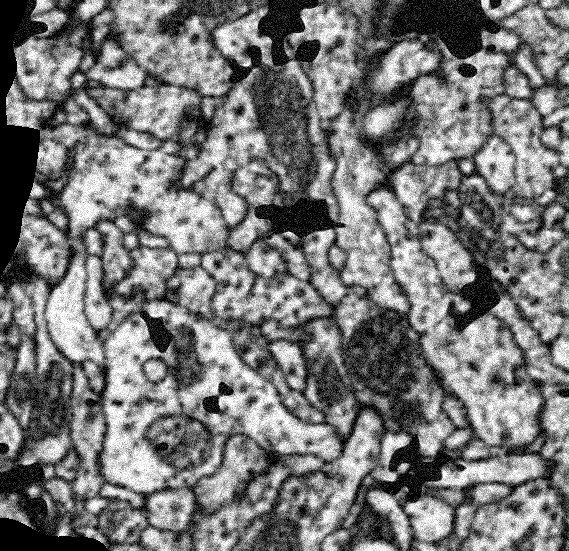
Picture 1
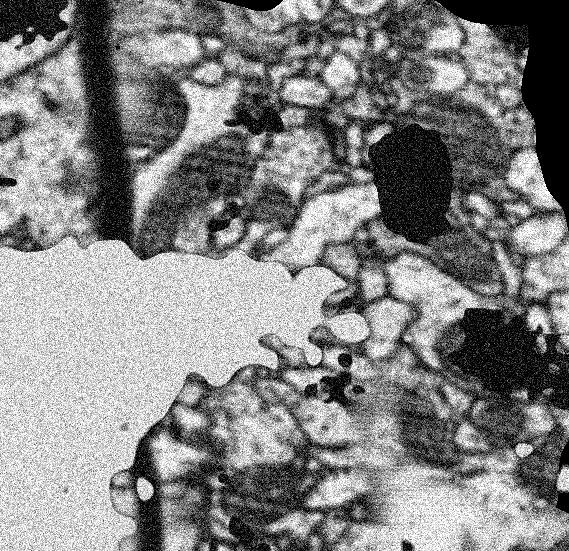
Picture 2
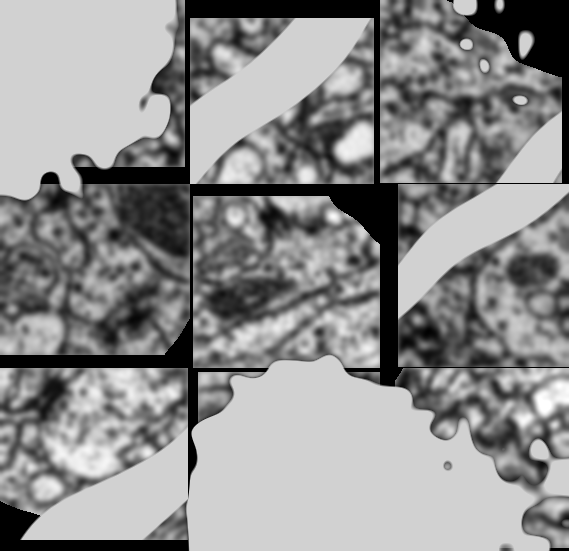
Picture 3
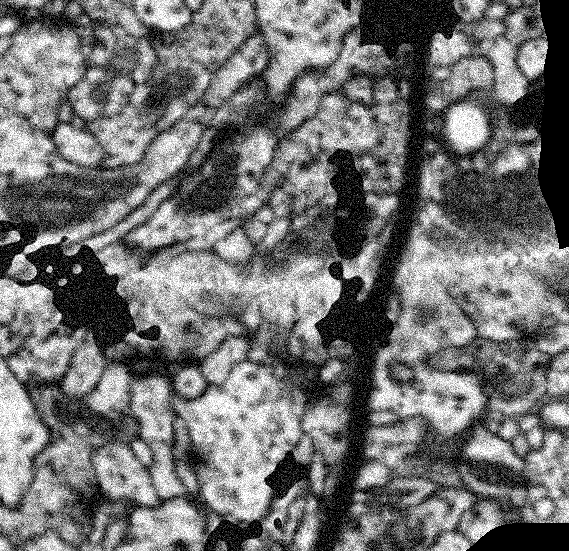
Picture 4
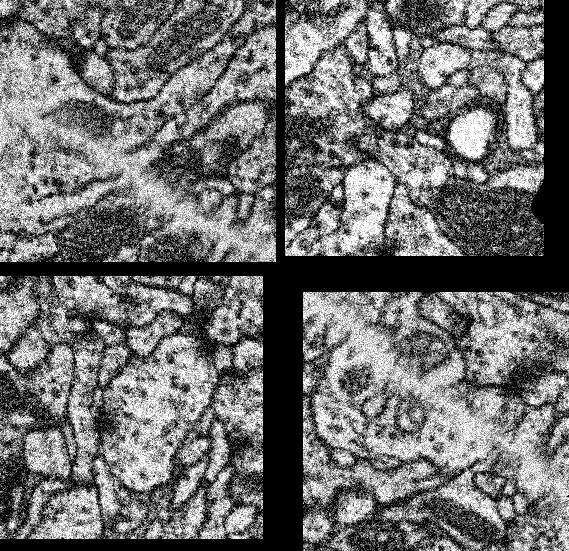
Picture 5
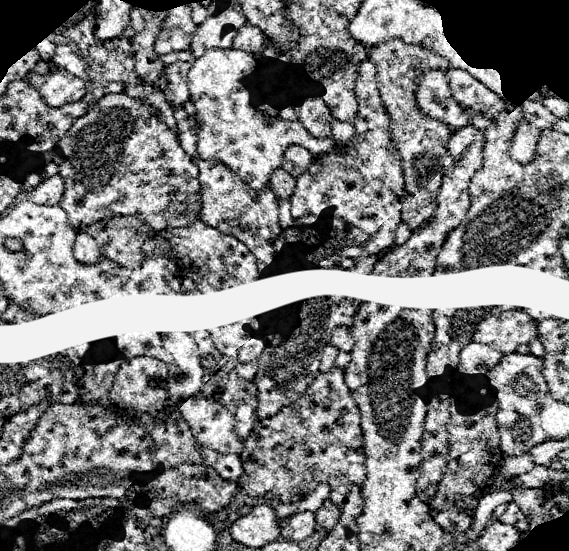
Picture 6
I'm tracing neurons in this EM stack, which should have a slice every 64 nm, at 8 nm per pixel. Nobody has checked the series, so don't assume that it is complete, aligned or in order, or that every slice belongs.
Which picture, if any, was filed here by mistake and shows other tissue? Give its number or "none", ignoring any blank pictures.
2

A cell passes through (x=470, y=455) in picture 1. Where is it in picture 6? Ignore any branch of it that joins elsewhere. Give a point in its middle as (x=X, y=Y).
(x=326, y=516)

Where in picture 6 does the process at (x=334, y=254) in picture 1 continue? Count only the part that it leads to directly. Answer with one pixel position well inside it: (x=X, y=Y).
(x=341, y=338)

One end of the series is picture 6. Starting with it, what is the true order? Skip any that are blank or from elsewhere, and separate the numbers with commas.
6, 4, 5, 3, 1

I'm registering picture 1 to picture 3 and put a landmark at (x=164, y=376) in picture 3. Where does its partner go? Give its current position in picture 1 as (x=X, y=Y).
(x=190, y=232)

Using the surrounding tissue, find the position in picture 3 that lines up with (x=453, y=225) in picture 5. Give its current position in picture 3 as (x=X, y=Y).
(x=127, y=204)

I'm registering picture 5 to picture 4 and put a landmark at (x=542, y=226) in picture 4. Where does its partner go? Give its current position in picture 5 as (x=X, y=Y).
(x=528, y=243)

